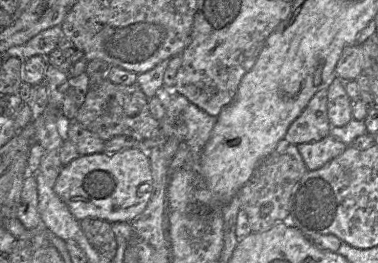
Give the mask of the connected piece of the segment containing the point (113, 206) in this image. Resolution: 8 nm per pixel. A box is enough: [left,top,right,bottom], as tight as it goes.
[54,147,153,224]

